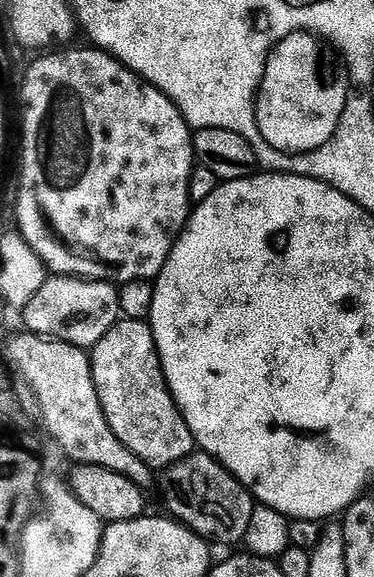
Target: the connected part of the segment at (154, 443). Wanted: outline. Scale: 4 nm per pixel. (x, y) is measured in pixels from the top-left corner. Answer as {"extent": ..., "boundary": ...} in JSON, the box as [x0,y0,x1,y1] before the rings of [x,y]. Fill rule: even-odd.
{"extent":[90,320,197,472],"boundary":[[[121,320],[98,340],[98,344],[90,351],[92,364],[92,380],[98,394],[100,408],[114,436],[129,452],[135,454],[140,461],[156,472],[163,472],[176,462],[181,462],[184,457],[197,449],[197,444],[192,439],[190,428],[186,420],[178,413],[176,402],[164,379],[164,369],[160,363],[160,353],[156,350],[156,341],[152,335],[152,327],[147,321],[133,322]]]}

